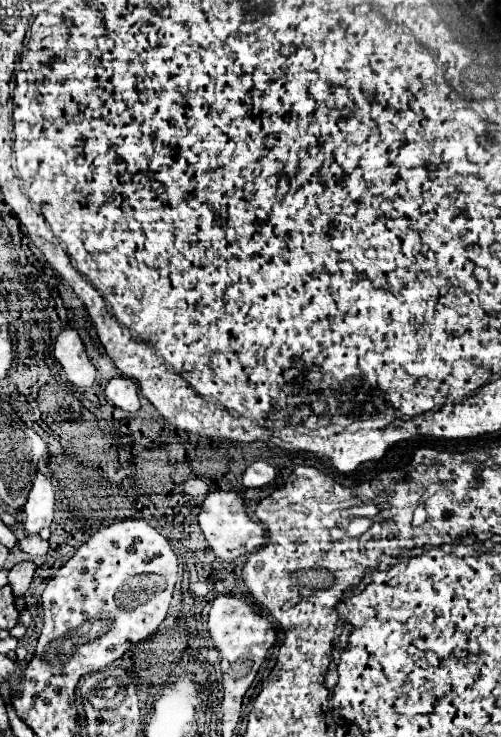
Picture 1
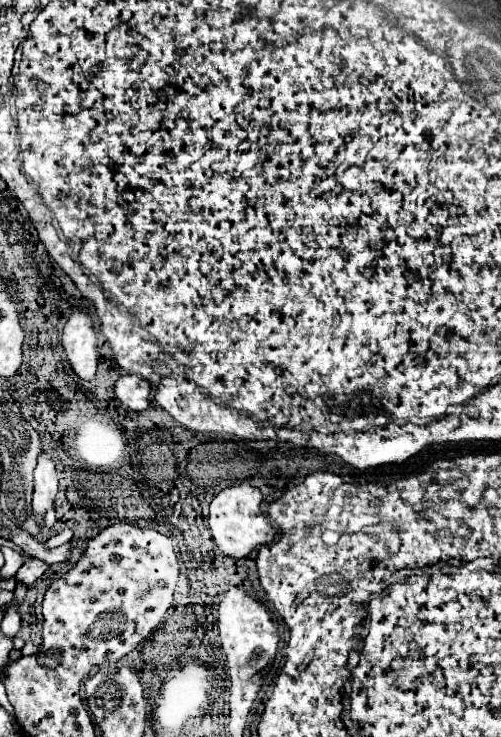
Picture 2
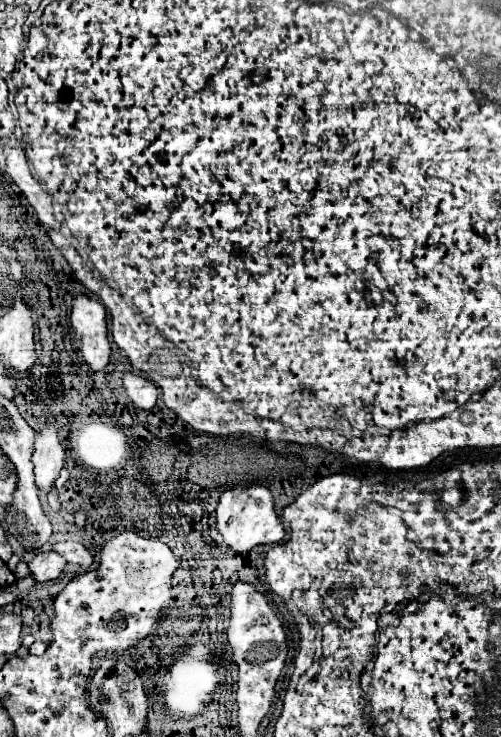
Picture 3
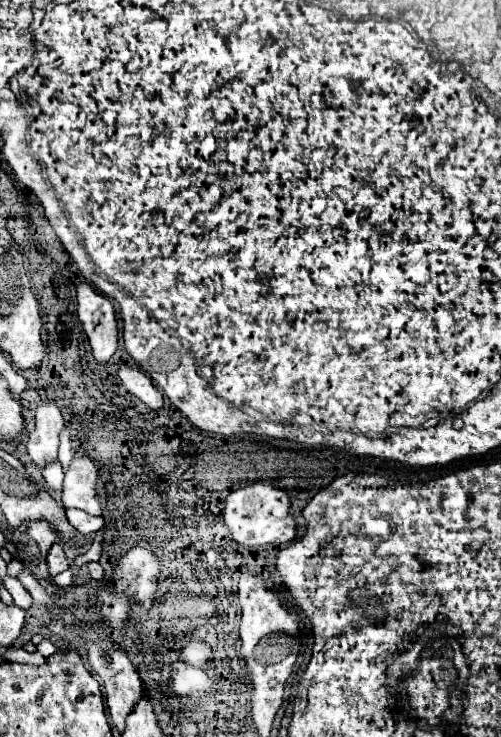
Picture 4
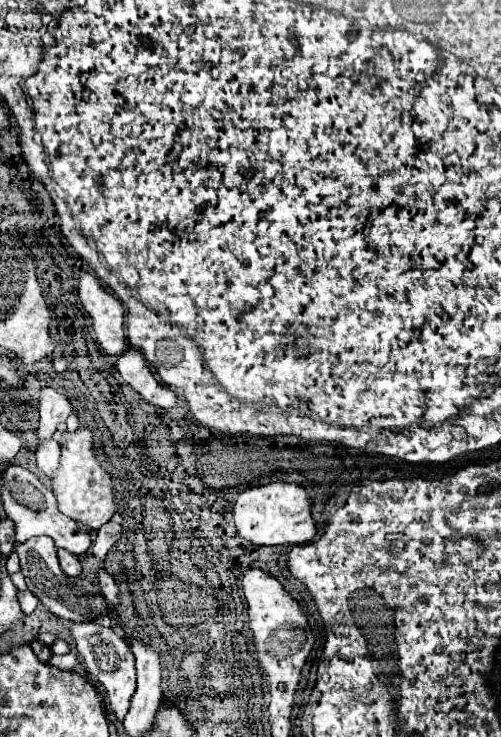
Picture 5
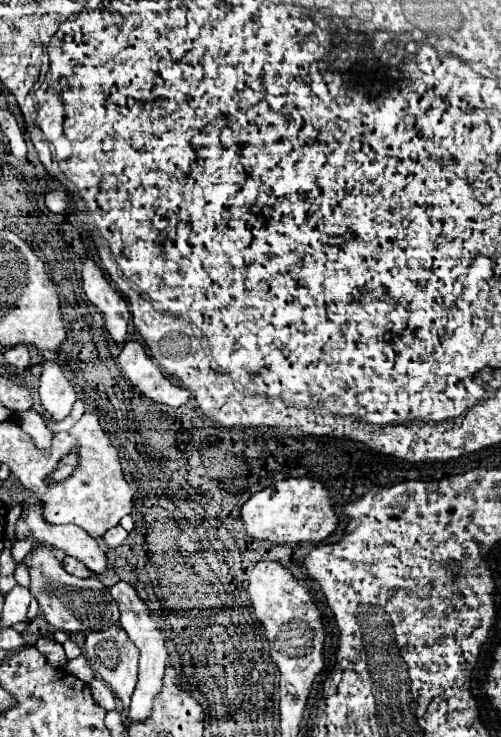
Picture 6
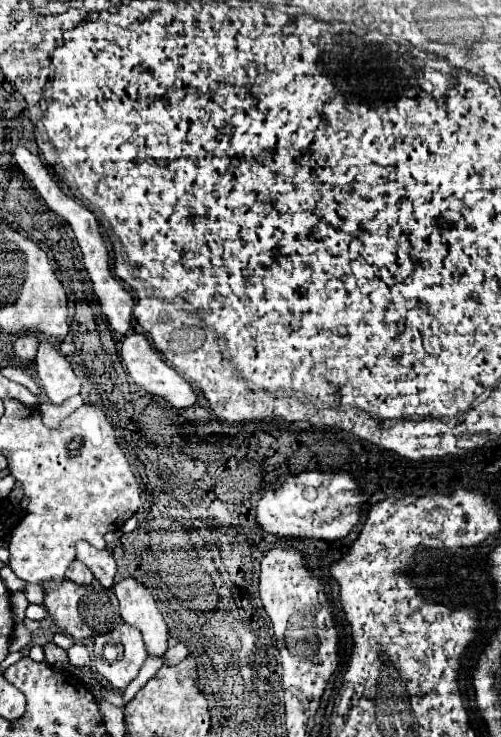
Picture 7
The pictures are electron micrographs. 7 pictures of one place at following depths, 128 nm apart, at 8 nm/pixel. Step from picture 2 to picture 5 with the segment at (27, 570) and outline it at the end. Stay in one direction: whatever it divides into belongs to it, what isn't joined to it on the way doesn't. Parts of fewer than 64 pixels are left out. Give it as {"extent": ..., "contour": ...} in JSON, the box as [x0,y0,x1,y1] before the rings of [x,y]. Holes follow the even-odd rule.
{"extent":[58,548,80,576],"contour":[[[60,548],[58,550],[58,560],[60,560],[60,568],[68,574],[68,576],[78,576],[80,574],[80,562],[78,562],[78,558],[74,556],[74,554],[70,554],[68,550],[64,550],[64,548]]]}

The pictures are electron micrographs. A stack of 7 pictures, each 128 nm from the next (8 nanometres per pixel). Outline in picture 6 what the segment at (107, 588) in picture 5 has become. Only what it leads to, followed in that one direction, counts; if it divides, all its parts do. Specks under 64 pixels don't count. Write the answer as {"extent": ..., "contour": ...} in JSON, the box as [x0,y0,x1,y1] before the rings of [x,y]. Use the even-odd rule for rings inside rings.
{"extent":[110,582,168,720],"contour":[[[116,582],[110,588],[110,594],[118,602],[118,608],[120,608],[120,626],[126,630],[128,638],[140,650],[140,674],[138,674],[136,690],[132,694],[130,718],[132,720],[146,720],[150,716],[150,712],[152,712],[152,702],[154,702],[154,698],[158,696],[158,692],[162,688],[162,676],[164,676],[164,670],[166,670],[166,664],[168,664],[164,636],[160,634],[156,624],[150,620],[150,612],[146,608],[146,604],[138,598],[138,594],[134,592],[134,588],[128,582]]]}

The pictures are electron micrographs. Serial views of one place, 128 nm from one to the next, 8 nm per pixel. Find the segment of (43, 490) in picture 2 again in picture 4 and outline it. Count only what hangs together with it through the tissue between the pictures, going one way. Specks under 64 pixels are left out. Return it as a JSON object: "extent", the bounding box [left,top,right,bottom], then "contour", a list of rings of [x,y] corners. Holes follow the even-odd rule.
{"extent":[26,404,64,470],"contour":[[[40,404],[36,410],[34,422],[36,426],[28,434],[26,450],[32,462],[44,470],[48,466],[48,460],[58,458],[60,432],[64,428],[64,418],[54,404]]]}

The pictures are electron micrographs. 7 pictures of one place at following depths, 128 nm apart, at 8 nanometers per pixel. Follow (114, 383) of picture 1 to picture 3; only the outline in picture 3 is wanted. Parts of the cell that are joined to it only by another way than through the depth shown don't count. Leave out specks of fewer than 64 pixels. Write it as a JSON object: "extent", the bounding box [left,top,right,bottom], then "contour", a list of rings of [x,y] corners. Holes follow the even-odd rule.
{"extent":[124,374,158,410],"contour":[[[124,374],[124,390],[136,408],[150,410],[156,404],[158,388],[144,376]]]}

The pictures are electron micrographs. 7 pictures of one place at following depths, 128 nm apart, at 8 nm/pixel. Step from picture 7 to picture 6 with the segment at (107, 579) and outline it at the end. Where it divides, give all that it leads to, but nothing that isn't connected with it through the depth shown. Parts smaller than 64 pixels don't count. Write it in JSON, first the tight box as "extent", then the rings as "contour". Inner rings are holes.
{"extent":[12,502,106,574],"contour":[[[22,502],[22,518],[24,518],[26,524],[30,526],[30,536],[28,536],[28,540],[18,540],[18,542],[14,542],[14,546],[12,546],[12,556],[14,556],[14,560],[16,560],[16,562],[22,562],[22,560],[26,558],[26,554],[30,552],[32,542],[48,542],[48,544],[52,544],[56,550],[62,550],[62,552],[66,552],[68,556],[74,556],[74,558],[78,558],[80,562],[84,562],[92,572],[96,572],[96,574],[104,572],[104,568],[106,568],[106,554],[104,554],[104,550],[98,546],[98,540],[94,540],[92,536],[88,536],[88,532],[84,532],[80,526],[74,526],[74,524],[48,524],[48,522],[44,520],[44,512],[42,512],[42,510],[44,510],[44,508],[40,508],[38,504],[36,504],[36,508],[28,508],[28,504]]]}

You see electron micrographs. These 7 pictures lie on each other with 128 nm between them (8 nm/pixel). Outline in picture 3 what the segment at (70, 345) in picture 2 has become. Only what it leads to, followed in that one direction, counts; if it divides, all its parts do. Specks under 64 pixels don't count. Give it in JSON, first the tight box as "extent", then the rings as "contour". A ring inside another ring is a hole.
{"extent":[70,296,110,370],"contour":[[[78,296],[72,308],[70,326],[74,330],[74,338],[82,344],[76,348],[78,354],[92,370],[102,370],[110,358],[104,306],[94,298]]]}

